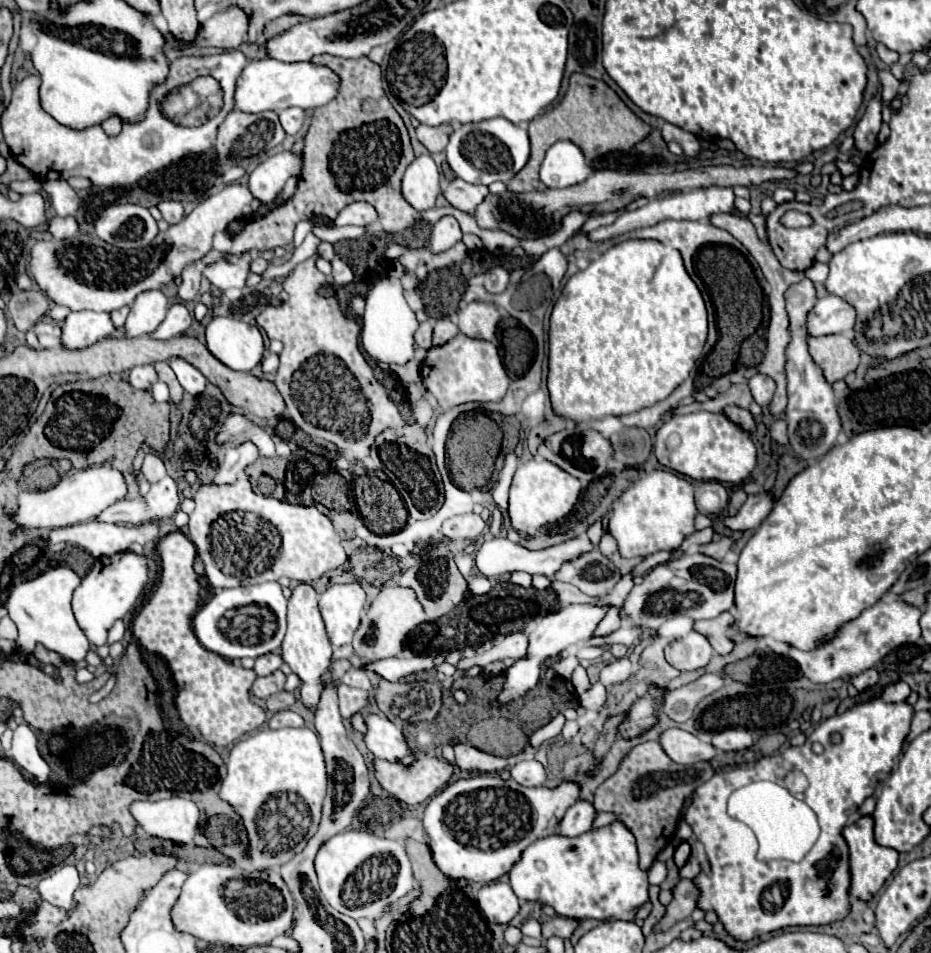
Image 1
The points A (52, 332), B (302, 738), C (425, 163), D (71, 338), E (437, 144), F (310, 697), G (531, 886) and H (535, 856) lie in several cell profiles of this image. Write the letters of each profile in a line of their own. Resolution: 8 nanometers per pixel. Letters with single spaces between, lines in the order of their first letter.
A
B
C
D
E
F
G H

